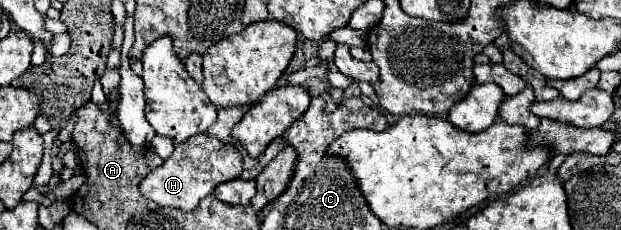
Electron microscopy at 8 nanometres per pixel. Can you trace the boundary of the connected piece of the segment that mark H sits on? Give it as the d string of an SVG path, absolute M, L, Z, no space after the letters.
M198 134L178 144L172 156L166 158L162 166L154 168L140 182L140 194L160 206L172 206L190 212L198 206L198 202L204 196L212 194L218 184L234 180L240 174L242 174L242 156L232 144L224 144L208 134Z

